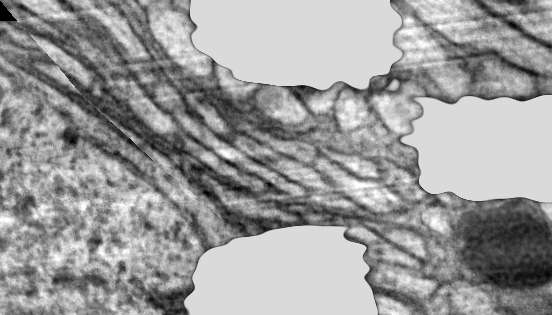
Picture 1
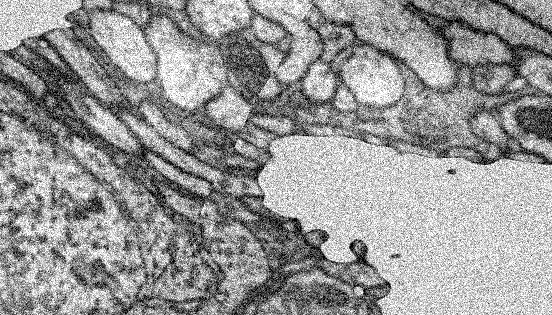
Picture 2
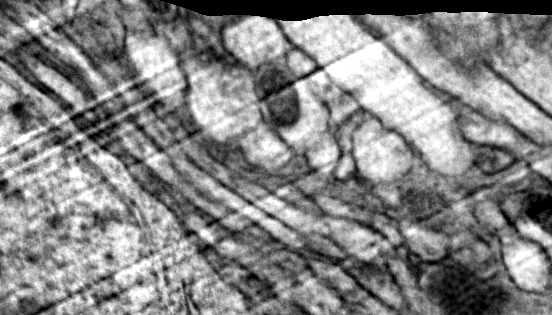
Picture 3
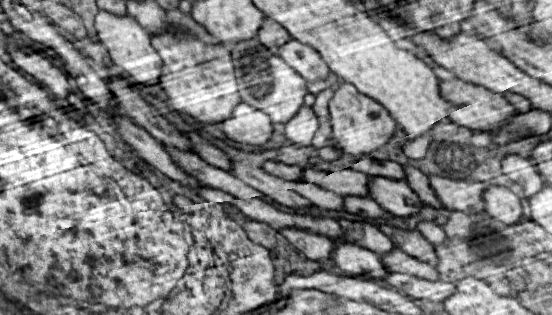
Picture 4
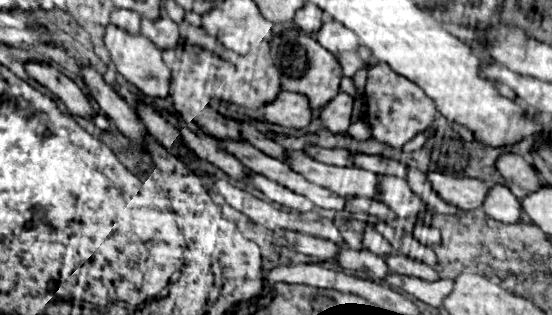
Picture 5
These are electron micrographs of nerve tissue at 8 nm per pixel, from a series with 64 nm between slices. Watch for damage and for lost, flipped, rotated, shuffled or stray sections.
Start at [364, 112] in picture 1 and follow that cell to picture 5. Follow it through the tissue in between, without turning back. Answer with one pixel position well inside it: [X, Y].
[337, 117]

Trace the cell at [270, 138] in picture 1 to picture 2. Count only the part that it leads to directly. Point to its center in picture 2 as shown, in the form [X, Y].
[284, 126]

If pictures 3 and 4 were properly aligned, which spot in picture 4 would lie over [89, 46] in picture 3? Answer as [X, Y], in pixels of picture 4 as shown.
[60, 23]

